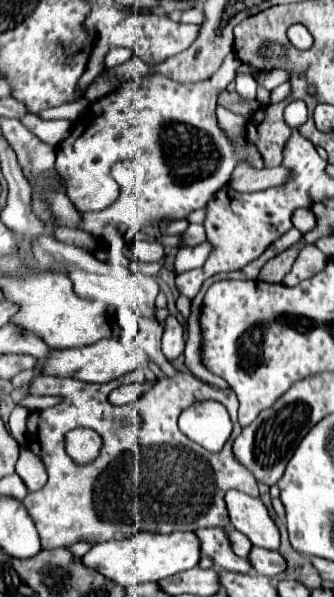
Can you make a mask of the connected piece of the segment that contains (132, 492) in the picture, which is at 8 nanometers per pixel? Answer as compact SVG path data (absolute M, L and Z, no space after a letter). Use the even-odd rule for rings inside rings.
M178 372L174 378L158 380L158 384L154 388L150 388L148 392L140 394L134 404L112 406L108 402L108 394L114 389L114 384L118 386L118 380L112 380L108 384L90 384L74 380L74 378L38 376L30 386L30 394L34 394L34 396L40 396L40 394L64 396L62 404L58 404L54 408L32 412L32 416L28 418L26 442L28 442L28 448L32 448L32 452L36 452L36 456L40 456L44 460L46 470L48 470L48 482L44 488L40 488L36 492L28 492L26 498L22 500L22 504L26 506L28 514L32 516L34 524L38 528L42 548L52 550L52 548L60 548L60 546L70 548L76 542L96 544L96 542L106 542L106 540L124 540L134 532L170 534L176 530L194 532L194 530L210 528L210 526L228 528L230 520L228 520L228 510L224 504L224 494L230 488L236 488L250 496L258 496L256 480L252 480L252 474L246 468L240 468L240 464L236 464L236 458L232 456L232 442L242 431L238 416L236 416L239 408L236 394L230 388L218 390L214 386L208 386L202 380L194 378L190 372L186 372L186 374ZM198 400L222 402L232 418L232 436L226 440L226 444L220 452L208 452L202 446L192 444L192 440L188 440L178 430L176 418L180 416L180 412L184 408L188 408L190 404L194 404ZM130 416L142 416L142 420L144 420L142 428L132 426ZM80 426L92 428L104 440L104 446L102 446L104 458L100 458L92 464L86 464L86 466L74 464L72 458L64 450L64 434L68 430L74 430Z

